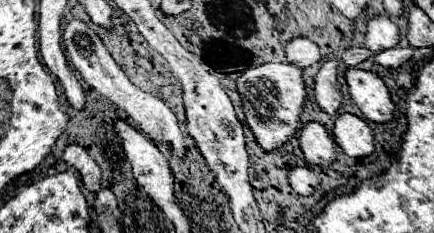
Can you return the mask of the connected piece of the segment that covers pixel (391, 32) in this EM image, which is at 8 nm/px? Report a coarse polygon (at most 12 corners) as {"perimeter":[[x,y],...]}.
{"perimeter":[[387,17],[367,21],[365,47],[381,53],[399,43],[399,27]]}

